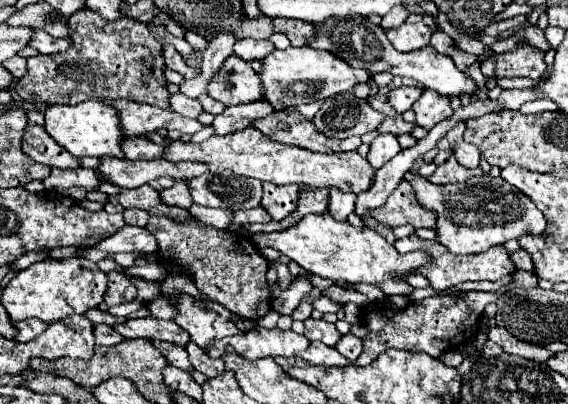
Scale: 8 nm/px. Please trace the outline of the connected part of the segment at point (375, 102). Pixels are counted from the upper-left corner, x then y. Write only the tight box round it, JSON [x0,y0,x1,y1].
[366,94,398,118]

